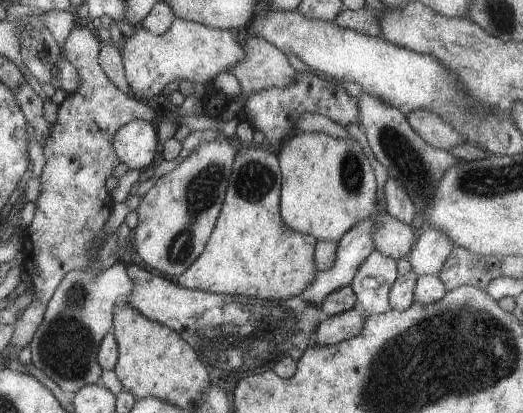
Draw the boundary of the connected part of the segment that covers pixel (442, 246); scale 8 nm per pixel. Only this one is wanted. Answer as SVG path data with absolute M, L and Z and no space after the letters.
M429 226L417 238L416 245L407 259L411 272L417 275L435 275L447 260L453 244L437 228Z

